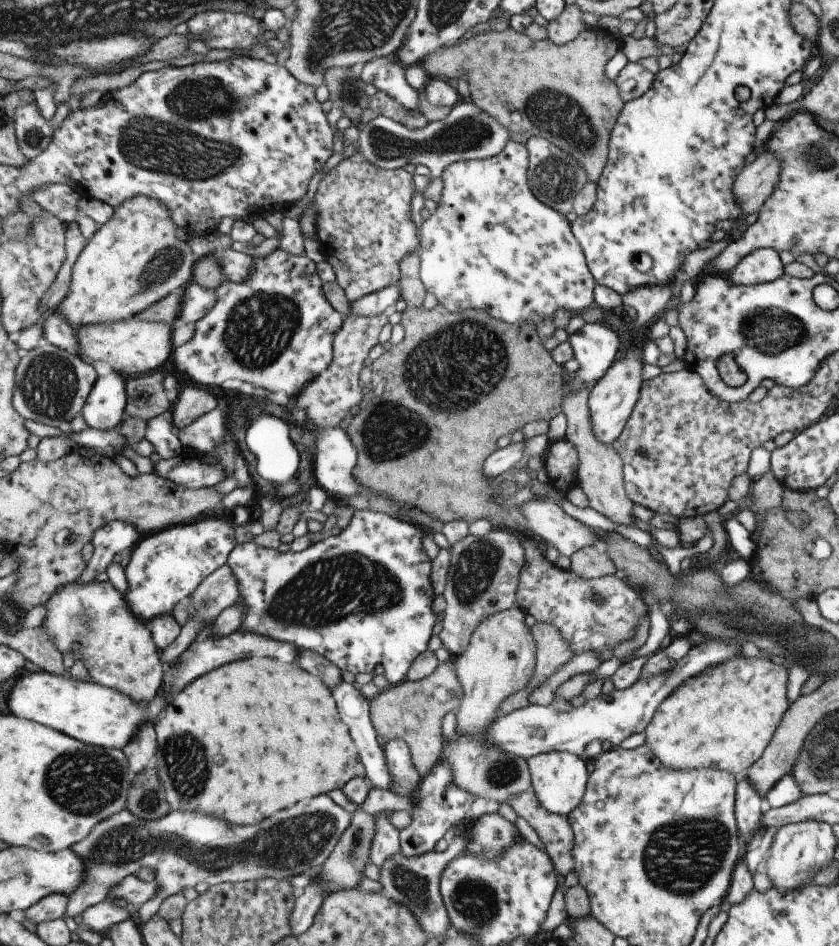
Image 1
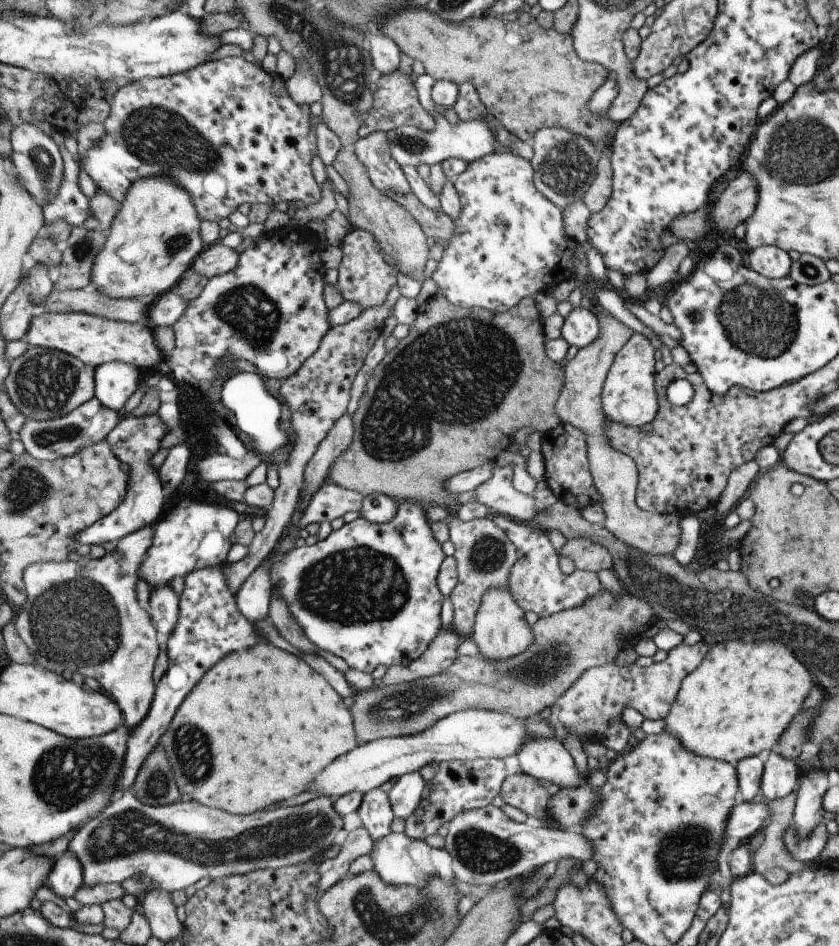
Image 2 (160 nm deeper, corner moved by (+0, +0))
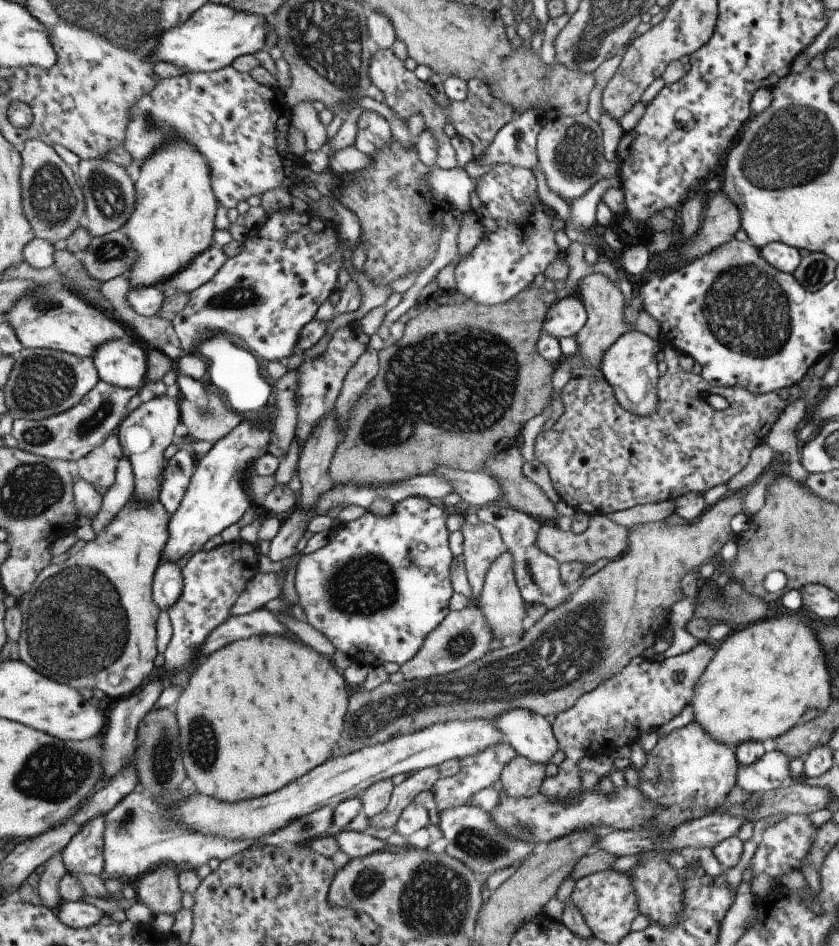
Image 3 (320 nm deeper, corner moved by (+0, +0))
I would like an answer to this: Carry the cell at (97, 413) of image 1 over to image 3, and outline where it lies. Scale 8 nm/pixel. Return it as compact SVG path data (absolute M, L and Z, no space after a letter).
M122 338L98 346L93 356L101 379L118 387L141 388L147 383L146 346Z

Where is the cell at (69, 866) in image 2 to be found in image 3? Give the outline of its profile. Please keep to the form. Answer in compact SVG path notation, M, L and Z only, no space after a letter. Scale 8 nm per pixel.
M103 813L83 825L64 848L64 861L69 874L103 875L106 867L106 814Z

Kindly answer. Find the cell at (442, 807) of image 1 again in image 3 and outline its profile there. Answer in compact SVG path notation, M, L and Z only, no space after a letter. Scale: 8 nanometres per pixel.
M503 742L460 759L459 772L435 784L441 788L441 806L465 805L473 792L499 779L501 769L515 755L509 743Z

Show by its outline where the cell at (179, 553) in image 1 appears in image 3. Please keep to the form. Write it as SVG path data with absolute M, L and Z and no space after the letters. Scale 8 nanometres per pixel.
M243 422L202 456L182 505L170 520L170 537L163 559L181 560L185 554L198 553L213 546L225 528L245 516L249 506L255 505L247 484L247 478L252 475L251 466L257 457L267 453L271 443L276 443L275 426L273 429L259 428L253 422Z

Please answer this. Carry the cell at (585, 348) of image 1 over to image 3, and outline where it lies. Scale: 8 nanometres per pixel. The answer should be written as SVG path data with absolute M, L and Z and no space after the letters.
M567 295L551 303L545 311L541 334L553 338L576 336L580 326L586 321L586 312L579 296Z

